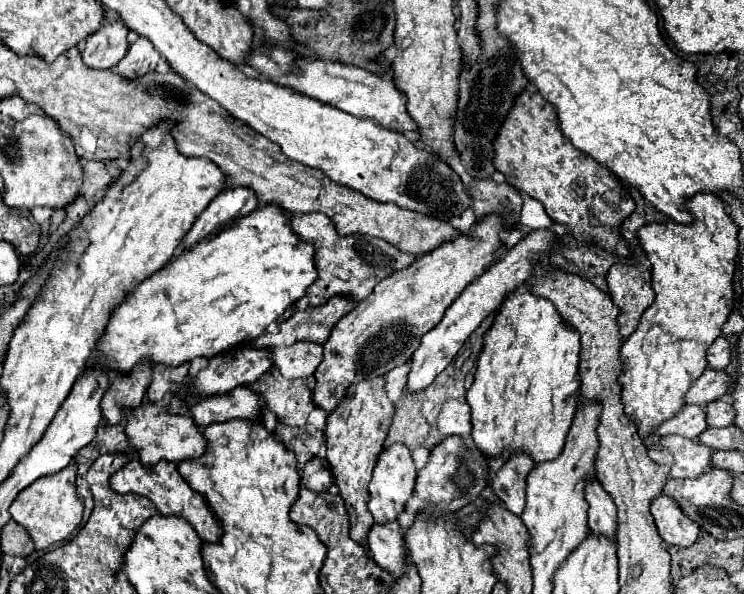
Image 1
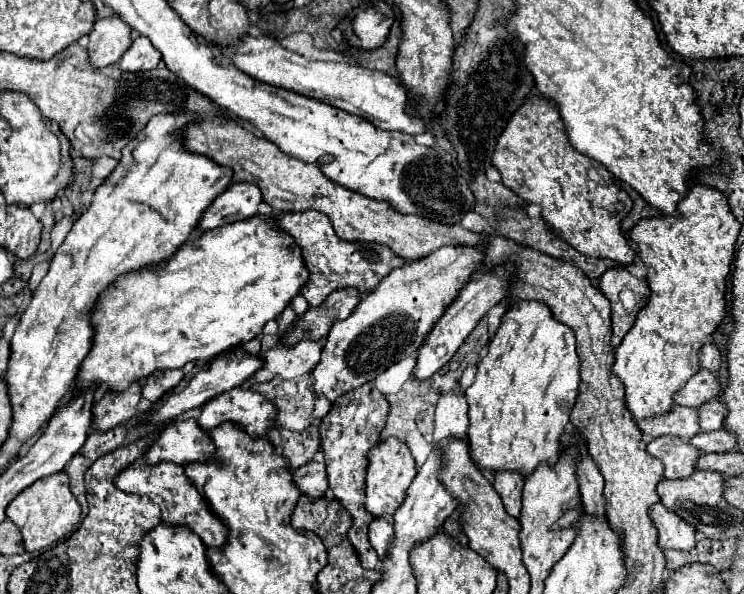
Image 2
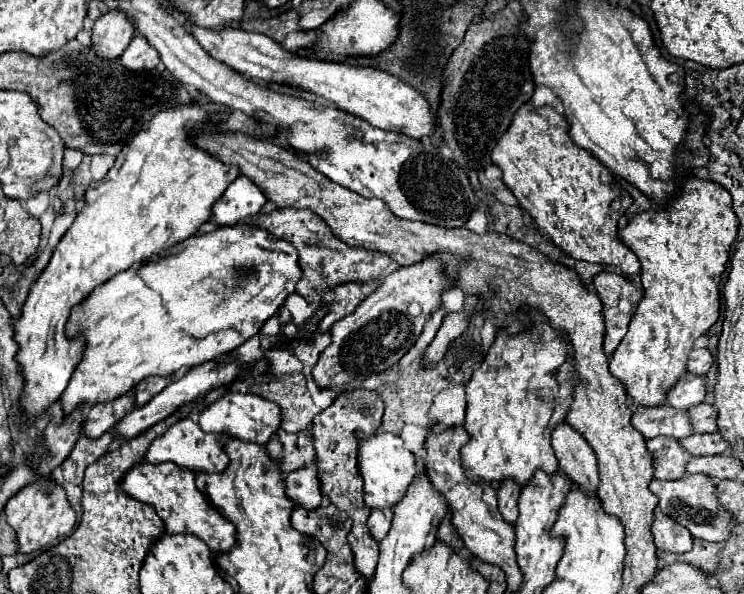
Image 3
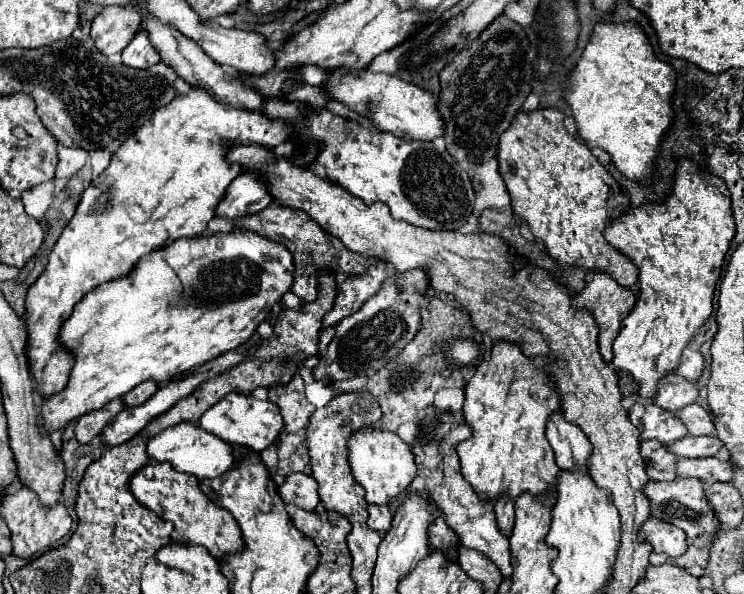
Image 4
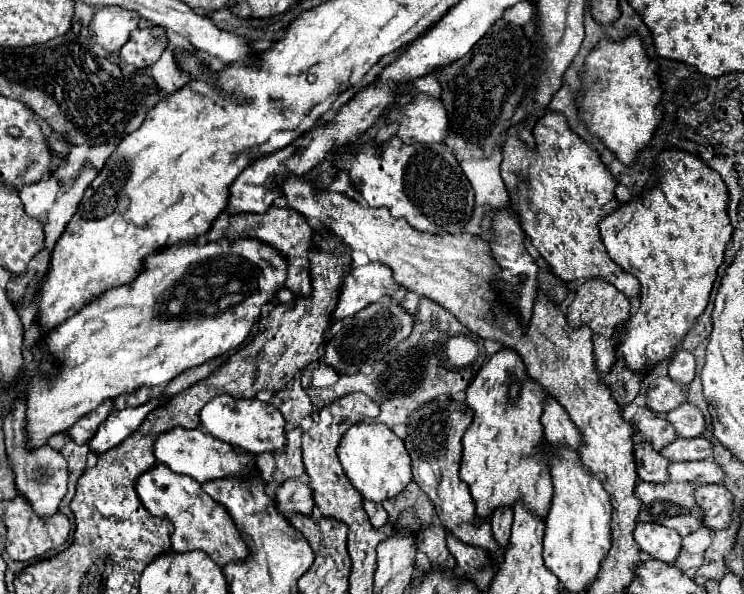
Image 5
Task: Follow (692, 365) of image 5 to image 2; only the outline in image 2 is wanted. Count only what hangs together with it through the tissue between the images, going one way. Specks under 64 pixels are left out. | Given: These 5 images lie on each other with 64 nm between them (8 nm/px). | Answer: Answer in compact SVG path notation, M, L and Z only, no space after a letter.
M714 342L706 344L706 346L700 350L700 364L702 364L702 368L706 368L706 370L718 372L720 366L722 366L722 360L724 360L724 356L722 356L720 348L718 348Z

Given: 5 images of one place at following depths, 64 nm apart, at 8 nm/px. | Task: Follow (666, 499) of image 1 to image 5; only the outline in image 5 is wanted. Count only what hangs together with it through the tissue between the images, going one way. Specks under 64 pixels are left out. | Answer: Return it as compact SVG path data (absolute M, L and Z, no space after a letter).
M640 522L634 530L636 544L662 562L674 562L682 550L682 538L676 530L656 522Z

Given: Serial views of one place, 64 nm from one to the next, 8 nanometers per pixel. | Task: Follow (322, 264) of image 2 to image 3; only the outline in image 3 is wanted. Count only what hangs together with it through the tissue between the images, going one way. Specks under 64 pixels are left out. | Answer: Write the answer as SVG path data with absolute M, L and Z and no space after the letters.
M284 208L284 210L274 210L268 216L262 216L254 220L252 224L266 228L270 234L276 238L286 238L298 248L300 256L300 268L304 270L304 276L300 278L300 284L296 286L296 292L304 296L308 304L320 304L322 298L330 288L336 288L340 284L348 282L370 282L370 280L380 280L384 276L384 270L392 264L392 258L386 252L376 252L376 250L366 250L366 248L352 248L338 240L328 224L314 212L310 210L296 210L296 208Z

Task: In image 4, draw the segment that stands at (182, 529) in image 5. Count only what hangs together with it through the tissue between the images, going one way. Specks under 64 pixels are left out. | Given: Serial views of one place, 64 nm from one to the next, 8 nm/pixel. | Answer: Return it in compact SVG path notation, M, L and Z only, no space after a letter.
M150 462L144 468L140 468L130 478L130 492L142 506L156 512L162 520L174 524L176 538L172 540L206 546L208 552L218 560L224 558L226 554L238 552L244 546L236 520L228 516L224 508L216 506L208 496L204 496L204 492L196 484L196 476L178 472L168 462Z

